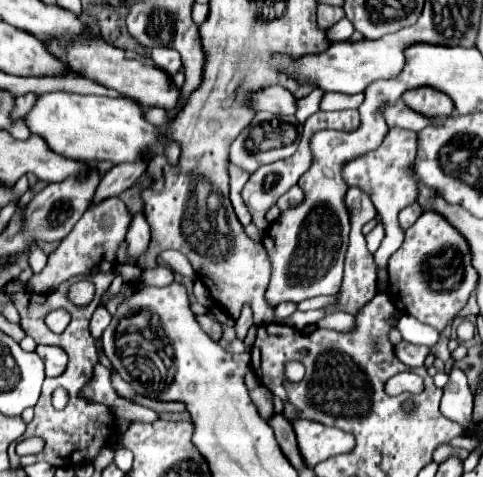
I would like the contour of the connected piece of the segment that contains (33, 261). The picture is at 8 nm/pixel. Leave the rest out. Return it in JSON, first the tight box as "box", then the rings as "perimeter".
{"box":[30,246,48,274],"perimeter":[[[36,246],[36,248],[32,248],[32,256],[30,256],[30,268],[38,274],[38,272],[42,272],[44,270],[44,266],[46,266],[46,260],[48,260],[48,256]]]}

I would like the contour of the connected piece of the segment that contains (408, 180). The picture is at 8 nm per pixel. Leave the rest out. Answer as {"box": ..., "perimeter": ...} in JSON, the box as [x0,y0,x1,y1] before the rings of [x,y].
{"box":[344,128,418,268],"perimeter":[[[390,128],[388,134],[384,136],[382,144],[376,150],[370,150],[350,162],[344,164],[344,180],[348,186],[356,186],[362,192],[366,192],[376,206],[378,214],[384,220],[384,230],[386,238],[380,244],[380,248],[374,254],[374,260],[378,268],[386,268],[386,262],[392,252],[396,252],[404,240],[404,230],[398,226],[398,212],[410,204],[416,202],[418,198],[418,182],[412,176],[412,164],[416,160],[416,150],[418,150],[418,134],[412,130],[404,128]]]}

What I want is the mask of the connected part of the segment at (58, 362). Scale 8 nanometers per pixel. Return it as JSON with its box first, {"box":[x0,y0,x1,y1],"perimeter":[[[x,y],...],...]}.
{"box":[38,346,66,376],"perimeter":[[[38,346],[38,356],[46,364],[46,376],[58,376],[66,368],[66,352],[58,346]]]}

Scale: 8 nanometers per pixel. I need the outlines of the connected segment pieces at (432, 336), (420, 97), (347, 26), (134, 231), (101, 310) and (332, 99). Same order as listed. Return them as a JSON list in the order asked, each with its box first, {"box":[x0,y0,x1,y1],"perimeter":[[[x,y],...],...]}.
[{"box":[398,314,440,348],"perimeter":[[[406,314],[400,316],[398,330],[400,330],[400,334],[406,342],[422,344],[422,346],[428,346],[428,348],[432,348],[440,338],[440,334],[434,328],[430,328],[426,324],[420,324],[418,320],[414,320],[412,316],[406,316]]]},{"box":[404,88,454,118],"perimeter":[[[414,88],[404,92],[404,102],[424,114],[424,116],[432,116],[432,118],[442,118],[442,116],[450,116],[454,112],[454,102],[450,96],[444,96],[444,92],[436,90],[436,88]]]},{"box":[326,18,355,43],"perimeter":[[[343,18],[329,28],[326,31],[326,35],[328,36],[328,40],[333,43],[350,39],[354,31],[355,29],[353,24],[347,18]]]},{"box":[126,216,150,258],"perimeter":[[[134,216],[132,224],[128,228],[126,236],[126,256],[128,258],[140,258],[150,244],[150,226],[144,216]]]},{"box":[90,306,112,338],"perimeter":[[[98,306],[96,312],[94,312],[94,316],[92,316],[92,320],[90,320],[90,332],[92,332],[92,336],[98,338],[106,330],[106,326],[110,324],[110,320],[112,320],[112,316],[108,314],[108,310],[104,306]]]},{"box":[320,92,364,110],"perimeter":[[[326,92],[320,110],[346,110],[346,108],[358,108],[364,100],[364,94],[340,94],[340,92]]]}]

